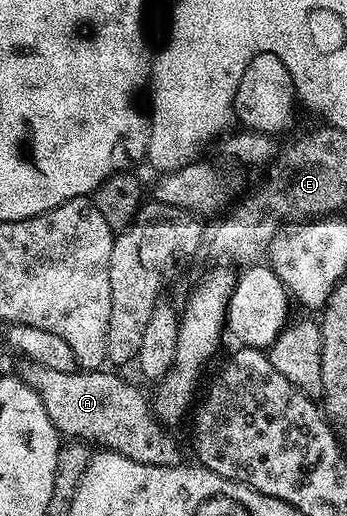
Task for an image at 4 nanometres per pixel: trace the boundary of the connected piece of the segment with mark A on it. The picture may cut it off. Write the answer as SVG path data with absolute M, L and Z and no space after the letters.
M23 361L20 377L22 381L28 383L40 396L44 404L44 412L48 412L48 420L58 429L59 435L70 440L81 440L86 444L93 444L98 448L105 448L110 452L117 452L136 460L140 464L149 466L177 466L178 446L174 443L174 438L169 434L167 427L160 421L151 399L146 399L146 394L138 386L133 386L130 382L125 382L122 378L117 378L114 374L105 374L102 370L85 370L79 368L72 372L52 372L52 368L44 368L35 362Z

